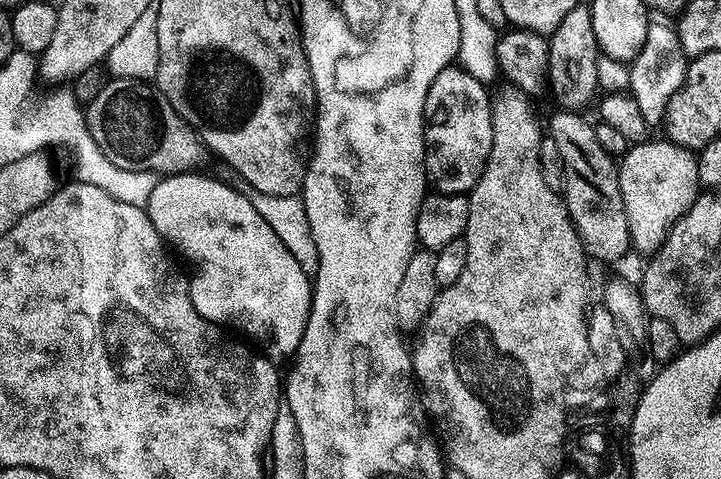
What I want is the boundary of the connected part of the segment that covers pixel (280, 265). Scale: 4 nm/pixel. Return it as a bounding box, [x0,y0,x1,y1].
[146,170,313,362]

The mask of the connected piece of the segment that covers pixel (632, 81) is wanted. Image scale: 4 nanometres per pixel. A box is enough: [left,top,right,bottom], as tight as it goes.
[629,23,689,126]

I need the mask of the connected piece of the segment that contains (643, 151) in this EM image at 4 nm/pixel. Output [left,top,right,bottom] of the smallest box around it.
[619,138,702,254]

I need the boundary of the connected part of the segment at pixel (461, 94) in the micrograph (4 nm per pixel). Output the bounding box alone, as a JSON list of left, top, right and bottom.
[424,66,492,194]

